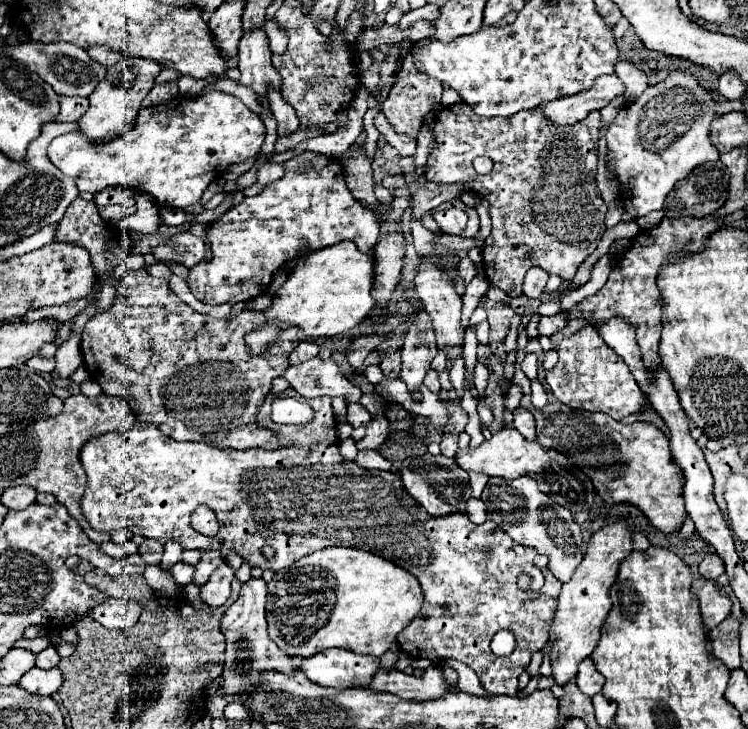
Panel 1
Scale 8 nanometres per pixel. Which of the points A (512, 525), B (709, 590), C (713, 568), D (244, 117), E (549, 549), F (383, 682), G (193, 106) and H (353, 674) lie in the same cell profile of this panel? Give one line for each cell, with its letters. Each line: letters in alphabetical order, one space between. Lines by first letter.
A E
B
C
D G
F
H

